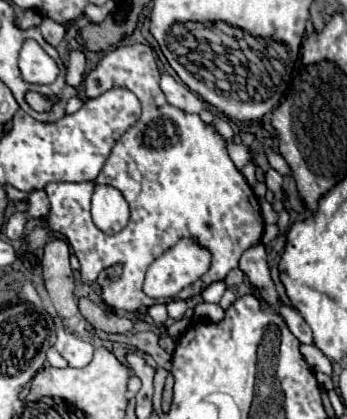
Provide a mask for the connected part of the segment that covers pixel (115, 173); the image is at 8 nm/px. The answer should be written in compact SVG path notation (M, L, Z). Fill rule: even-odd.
M137 43L109 51L83 79L85 97L89 99L95 99L113 87L125 87L141 101L141 117L115 141L115 147L97 177L97 183L113 185L129 203L131 219L123 231L117 235L95 231L89 213L91 183L49 183L45 187L49 197L49 215L45 221L51 231L61 233L71 249L75 249L75 257L81 263L79 273L83 283L95 283L99 273L113 265L125 269L119 283L101 289L103 301L119 311L137 311L139 307L169 303L169 299L149 299L141 291L141 283L147 267L181 237L197 237L207 245L213 253L213 265L207 273L207 281L197 280L192 284L193 288L186 287L173 299L189 299L211 283L223 281L231 269L239 267L239 255L261 241L265 229L259 199L229 159L225 139L215 133L213 127L203 123L199 115L187 115L169 105L159 89L159 77L161 73L151 47Z

